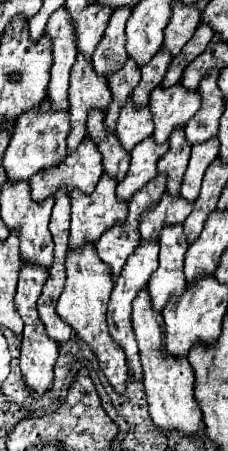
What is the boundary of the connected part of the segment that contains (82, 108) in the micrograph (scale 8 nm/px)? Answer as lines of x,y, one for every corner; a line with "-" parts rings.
78,56
76,66
72,68
70,76
70,132
68,132
68,154
72,154
80,142
86,136
86,118
92,110
108,112
108,106
112,102
108,82
106,78
96,78
96,72
92,70
92,62
84,62
84,58

